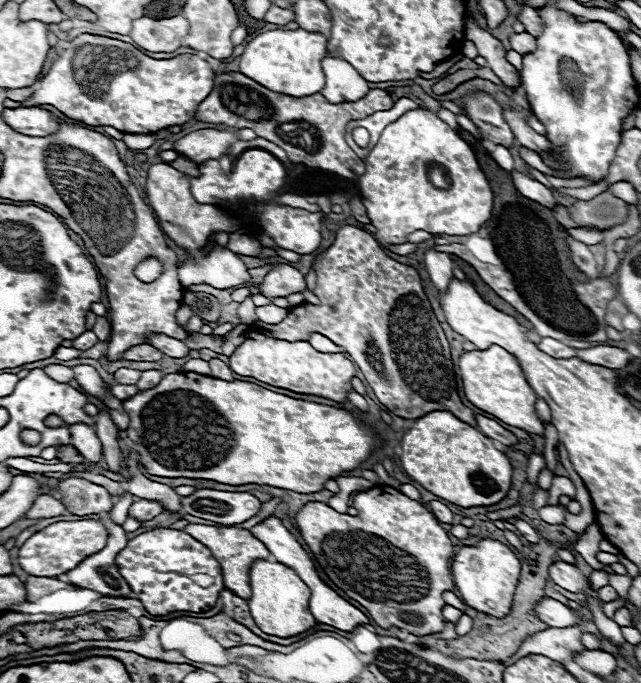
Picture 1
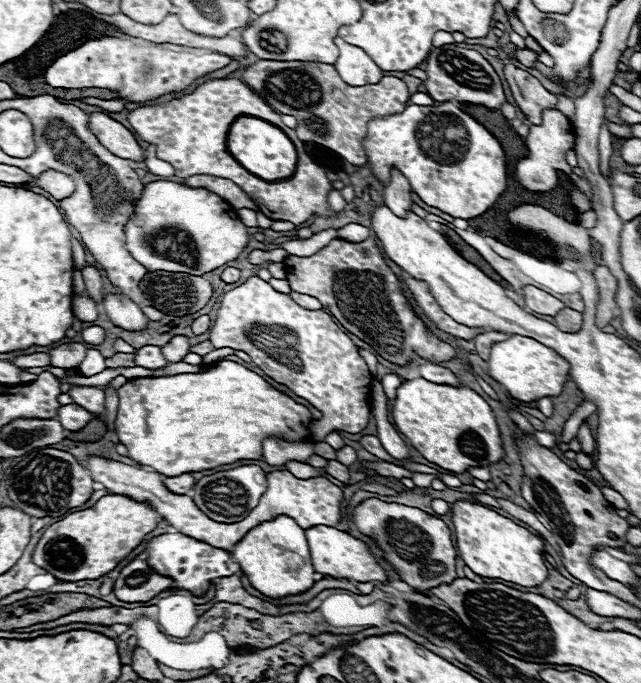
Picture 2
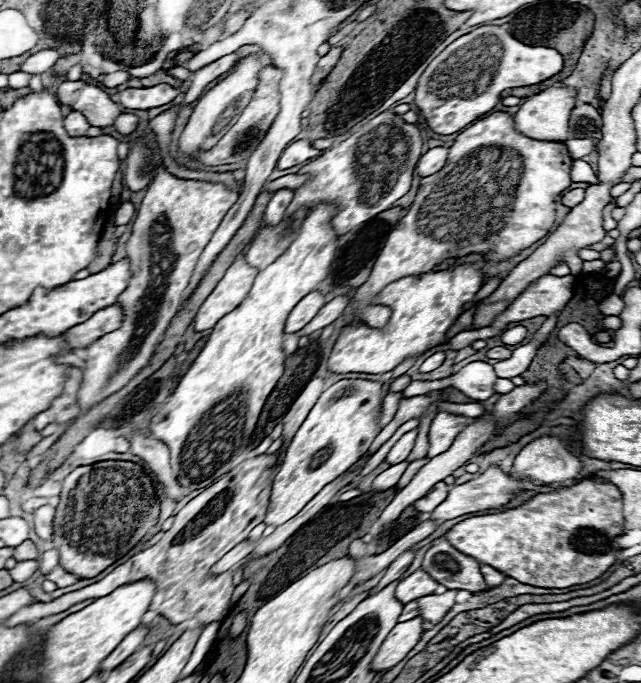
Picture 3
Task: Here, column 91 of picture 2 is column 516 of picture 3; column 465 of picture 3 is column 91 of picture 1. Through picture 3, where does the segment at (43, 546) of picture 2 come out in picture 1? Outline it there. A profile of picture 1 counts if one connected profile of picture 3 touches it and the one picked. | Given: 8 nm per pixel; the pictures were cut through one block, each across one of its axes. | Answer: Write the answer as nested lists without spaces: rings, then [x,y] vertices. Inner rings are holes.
[[[74,520],[74,522],[56,522],[44,530],[32,534],[18,552],[18,564],[30,576],[60,576],[76,568],[86,556],[104,548],[108,532],[100,520]]]

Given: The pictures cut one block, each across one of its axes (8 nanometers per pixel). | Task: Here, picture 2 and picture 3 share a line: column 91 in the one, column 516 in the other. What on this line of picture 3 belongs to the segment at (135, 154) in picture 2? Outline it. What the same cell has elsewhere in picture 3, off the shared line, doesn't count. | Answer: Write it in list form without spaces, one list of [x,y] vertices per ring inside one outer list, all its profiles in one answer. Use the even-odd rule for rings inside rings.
[[[548,88],[530,96],[516,112],[514,126],[520,134],[534,140],[560,140],[568,138],[568,120],[576,104],[574,88]]]

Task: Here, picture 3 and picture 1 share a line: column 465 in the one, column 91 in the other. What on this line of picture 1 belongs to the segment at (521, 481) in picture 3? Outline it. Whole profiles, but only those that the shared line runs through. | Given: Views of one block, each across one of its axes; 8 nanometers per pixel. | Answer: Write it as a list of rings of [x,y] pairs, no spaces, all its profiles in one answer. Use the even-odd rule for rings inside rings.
[[[82,478],[60,480],[58,492],[60,492],[60,500],[68,508],[68,512],[78,514],[78,516],[110,512],[114,506],[114,500],[106,488],[92,484],[88,480],[82,480]]]

